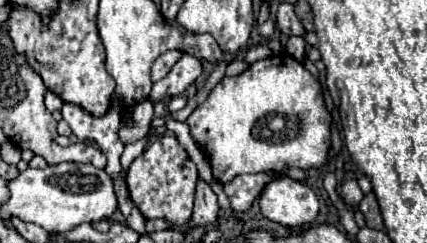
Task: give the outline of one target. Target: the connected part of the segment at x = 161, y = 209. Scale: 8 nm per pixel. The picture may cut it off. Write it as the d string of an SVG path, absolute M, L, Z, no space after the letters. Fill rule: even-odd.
M162 135L156 139L156 143L146 147L146 151L130 165L126 185L130 199L146 219L164 219L174 227L190 221L198 173L196 165L188 161L186 151L180 147L174 135Z

